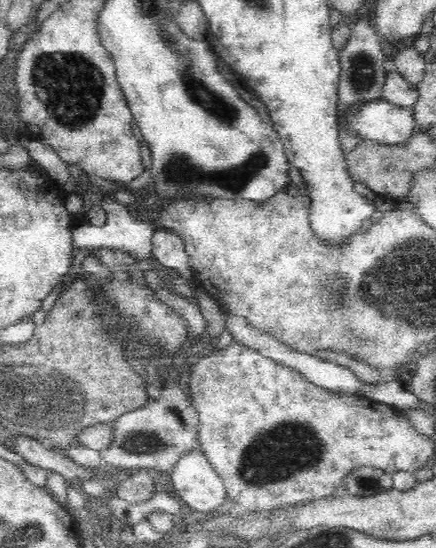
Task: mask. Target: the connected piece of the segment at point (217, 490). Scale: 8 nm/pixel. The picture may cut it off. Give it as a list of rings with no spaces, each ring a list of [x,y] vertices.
[[[200,449],[182,455],[168,477],[176,497],[202,516],[210,516],[229,505],[222,478]]]

